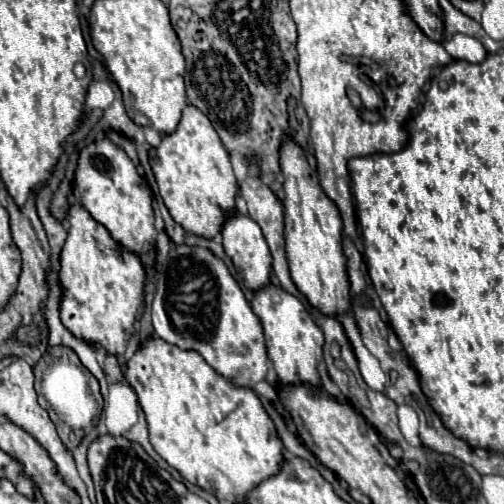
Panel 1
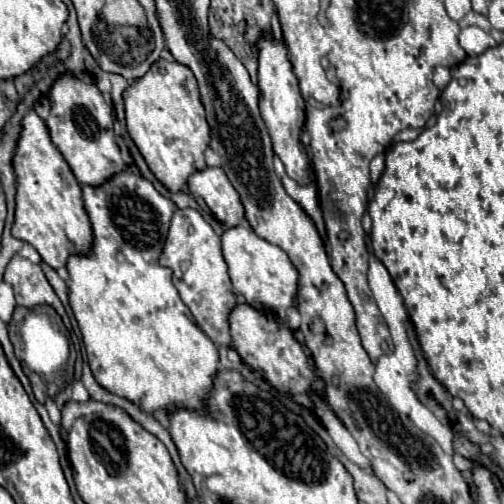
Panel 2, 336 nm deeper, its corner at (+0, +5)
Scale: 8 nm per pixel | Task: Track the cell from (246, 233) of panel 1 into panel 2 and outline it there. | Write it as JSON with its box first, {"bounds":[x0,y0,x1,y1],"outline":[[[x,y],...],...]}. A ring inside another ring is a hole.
{"bounds":[188,167,244,227],"outline":[[[204,167],[188,177],[188,189],[194,197],[206,201],[210,211],[224,227],[234,227],[244,219],[244,207],[220,167]]]}

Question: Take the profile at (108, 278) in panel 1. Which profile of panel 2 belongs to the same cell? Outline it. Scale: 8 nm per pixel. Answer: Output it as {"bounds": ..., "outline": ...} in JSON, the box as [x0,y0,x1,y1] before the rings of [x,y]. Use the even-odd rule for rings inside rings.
{"bounds":[12,109,92,269],"outline":[[[28,109],[22,119],[12,167],[16,175],[16,215],[12,235],[30,243],[40,253],[42,261],[54,269],[64,267],[72,253],[88,251],[92,243],[92,227],[82,203],[82,187],[62,153],[50,141],[48,129],[34,109]]]}

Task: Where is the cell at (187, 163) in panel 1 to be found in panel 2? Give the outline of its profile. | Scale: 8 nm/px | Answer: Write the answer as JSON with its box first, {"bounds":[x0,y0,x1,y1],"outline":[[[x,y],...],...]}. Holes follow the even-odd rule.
{"bounds":[122,59,210,191],"outline":[[[158,59],[146,75],[126,87],[122,97],[126,105],[128,133],[146,159],[150,171],[170,191],[180,191],[194,171],[206,167],[204,149],[210,143],[210,129],[194,75],[178,61]]]}

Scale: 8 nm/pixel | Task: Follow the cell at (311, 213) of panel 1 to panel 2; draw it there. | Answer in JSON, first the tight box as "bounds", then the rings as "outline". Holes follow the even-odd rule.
{"bounds":[258,35,312,185],"outline":[[[262,35],[258,39],[258,89],[260,89],[260,113],[266,121],[272,145],[276,155],[282,159],[286,173],[298,181],[300,185],[310,181],[312,169],[308,165],[306,149],[300,141],[300,133],[304,127],[304,99],[300,95],[298,79],[292,71],[292,63],[288,59],[288,47],[284,41],[274,39],[272,35]]]}

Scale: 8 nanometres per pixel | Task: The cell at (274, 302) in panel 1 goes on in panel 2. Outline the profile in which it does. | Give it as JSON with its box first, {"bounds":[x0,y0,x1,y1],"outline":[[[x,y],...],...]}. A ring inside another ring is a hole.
{"bounds":[222,223,298,321],"outline":[[[246,223],[234,225],[222,233],[222,255],[228,265],[234,293],[242,295],[248,305],[260,303],[258,307],[278,315],[284,321],[286,309],[294,307],[298,281],[298,271],[290,263],[288,255],[280,247],[268,243],[266,239],[256,237],[252,227],[248,227]]]}

